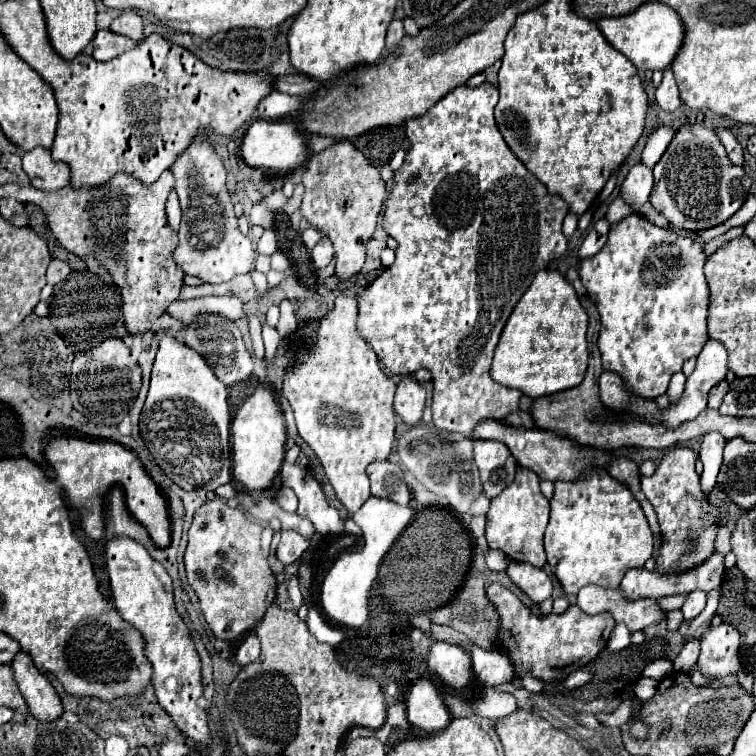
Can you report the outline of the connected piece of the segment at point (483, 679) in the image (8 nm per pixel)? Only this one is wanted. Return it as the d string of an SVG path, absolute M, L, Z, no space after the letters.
M472 647L472 669L474 677L484 687L502 687L514 679L514 665L504 651Z

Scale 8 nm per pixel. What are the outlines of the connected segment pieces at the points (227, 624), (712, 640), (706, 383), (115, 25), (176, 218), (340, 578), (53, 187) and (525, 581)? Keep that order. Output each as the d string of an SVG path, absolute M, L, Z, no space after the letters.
M214 497L194 513L194 521L188 531L188 547L184 553L186 577L190 587L198 595L200 609L204 613L208 627L218 639L232 641L238 639L242 633L252 631L258 625L258 621L264 617L266 609L276 599L276 577L270 571L266 557L262 555L260 535L262 535L262 525L248 519L242 511L230 509L226 505L226 499L222 497Z
M728 623L706 631L702 637L696 669L704 677L718 681L730 675L738 675L740 671L738 647L740 647L740 633Z
M708 339L706 345L702 347L700 355L698 355L696 369L694 369L694 373L688 377L684 395L682 395L682 399L680 399L678 403L670 405L670 407L664 409L664 411L658 411L658 407L656 407L654 401L644 401L644 403L632 405L632 407L628 409L628 413L630 413L630 415L636 415L636 417L648 417L648 419L652 417L654 421L660 421L660 423L664 423L666 427L678 427L678 425L684 423L684 421L696 419L698 413L706 409L706 401L708 401L710 389L712 389L718 381L722 381L722 379L726 377L726 373L728 373L728 353L726 353L724 345L720 345L720 341L710 341L710 339Z
M126 11L112 21L110 31L124 35L124 37L130 37L134 41L140 41L144 37L142 35L142 17L136 11Z
M172 191L170 197L168 197L166 211L168 211L168 225L170 225L172 229L178 229L178 225L180 225L180 205L178 205L178 197L176 197L174 191Z
M374 495L368 497L368 501L352 515L356 525L362 529L362 537L366 545L360 551L360 555L340 555L340 559L332 565L332 569L324 577L320 601L330 619L346 627L360 627L368 619L368 591L378 575L378 565L382 557L388 553L390 545L396 541L396 537L410 523L412 515L414 515L412 507L400 507L394 501L374 497Z
M34 147L22 155L22 167L32 185L42 191L58 191L70 183L70 169L62 161L54 161L50 149Z
M510 563L508 569L506 569L510 581L514 585L518 585L534 603L542 603L546 599L552 597L552 581L550 577L542 571L542 569L536 569L528 563Z

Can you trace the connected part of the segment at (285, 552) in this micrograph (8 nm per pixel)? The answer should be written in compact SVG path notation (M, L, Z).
M282 531L282 539L278 543L276 557L284 565L290 565L308 549L308 545L310 545L310 539L304 539L300 533L296 533L296 531Z

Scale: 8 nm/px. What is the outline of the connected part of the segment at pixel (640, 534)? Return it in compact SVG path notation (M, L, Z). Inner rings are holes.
M590 467L576 481L554 481L544 547L564 593L576 595L584 585L618 587L628 569L640 569L652 557L654 537L628 485L612 479L604 469Z

